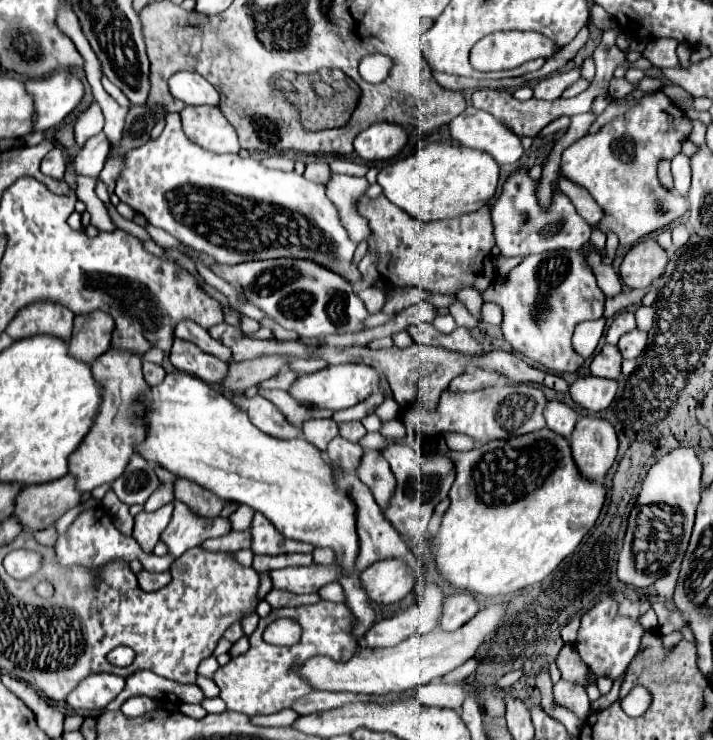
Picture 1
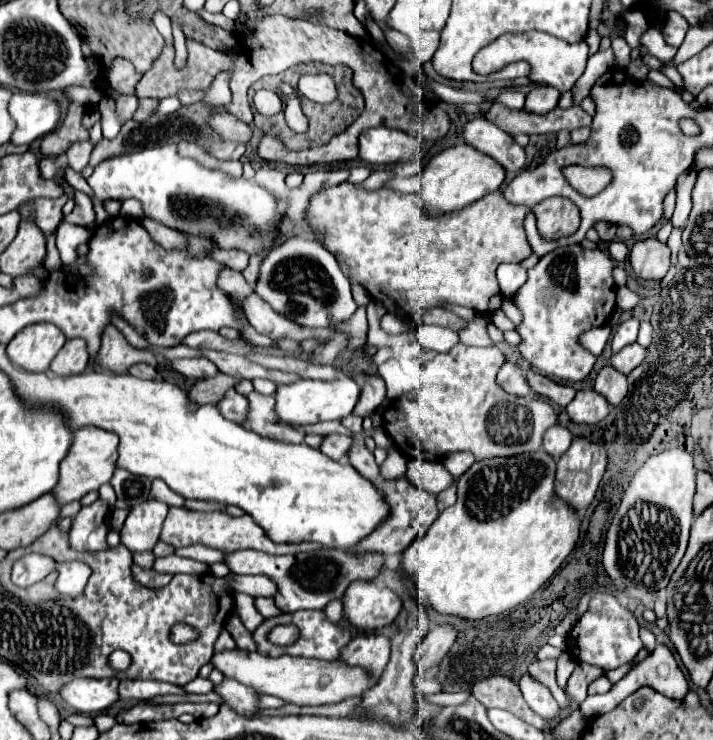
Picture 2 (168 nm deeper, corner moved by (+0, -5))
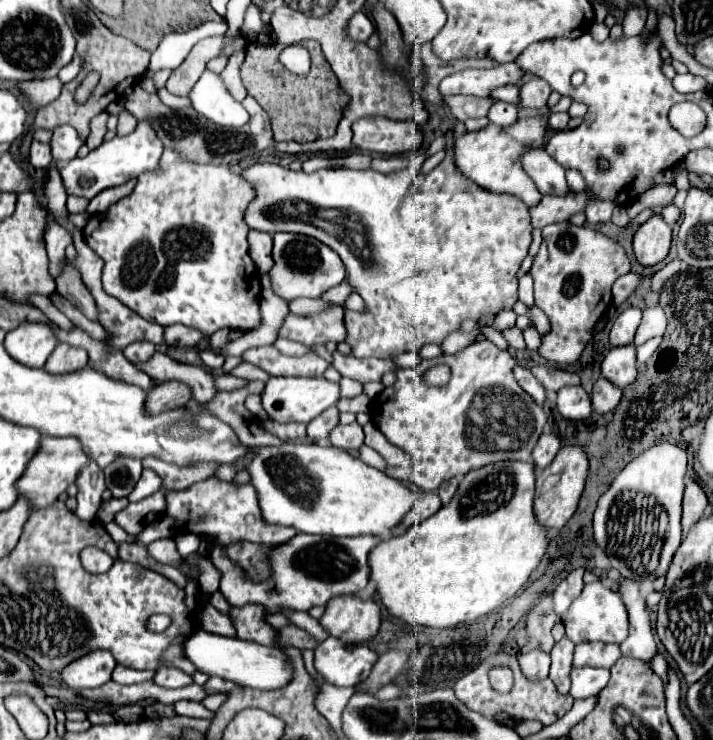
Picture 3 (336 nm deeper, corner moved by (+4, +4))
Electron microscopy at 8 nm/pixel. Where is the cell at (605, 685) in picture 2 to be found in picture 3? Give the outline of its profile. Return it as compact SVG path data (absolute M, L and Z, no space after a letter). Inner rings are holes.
M573 667L569 677L571 677L569 695L573 699L587 699L599 695L599 691L609 683L609 669Z

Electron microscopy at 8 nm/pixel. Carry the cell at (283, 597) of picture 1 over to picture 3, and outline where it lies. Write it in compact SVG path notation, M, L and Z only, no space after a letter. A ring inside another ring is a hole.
M297 533L289 543L283 543L279 549L275 549L271 553L271 569L273 575L263 581L263 583L253 583L249 579L245 579L241 567L237 567L235 563L231 563L229 559L225 559L221 555L221 547L215 547L211 551L211 559L215 563L215 567L223 573L221 579L221 593L225 595L225 599L231 605L247 605L247 603L255 603L255 605L263 605L267 615L275 615L281 613L283 609L289 611L309 611L311 607L319 605L325 607L333 597L337 595L357 595L361 589L365 589L367 585L367 555L369 551L379 543L379 537L373 535L357 535L357 537L331 537L331 535L307 535L307 533Z

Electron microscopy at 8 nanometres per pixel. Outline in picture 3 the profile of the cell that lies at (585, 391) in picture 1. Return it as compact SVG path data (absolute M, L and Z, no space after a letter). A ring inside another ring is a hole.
M563 387L557 393L557 409L565 419L587 419L593 413L593 407L589 403L589 395L583 387Z

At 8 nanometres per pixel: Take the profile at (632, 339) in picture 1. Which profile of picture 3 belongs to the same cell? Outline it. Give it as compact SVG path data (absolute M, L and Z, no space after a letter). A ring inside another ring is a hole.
M613 347L601 363L601 373L607 381L615 387L625 389L637 379L637 365L635 365L635 347Z

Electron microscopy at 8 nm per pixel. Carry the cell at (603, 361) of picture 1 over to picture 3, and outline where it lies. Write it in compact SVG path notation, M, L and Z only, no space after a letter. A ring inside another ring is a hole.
M599 377L597 383L593 385L593 395L591 395L593 411L599 415L605 415L617 407L619 399L621 399L621 389L613 387L613 383Z

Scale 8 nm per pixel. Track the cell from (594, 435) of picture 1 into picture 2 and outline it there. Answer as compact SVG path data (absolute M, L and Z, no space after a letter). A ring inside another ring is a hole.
M575 438L569 450L557 462L557 480L555 480L557 496L569 502L577 512L583 512L593 502L599 482L605 474L605 468L607 468L607 450L601 444L591 442L589 438Z

